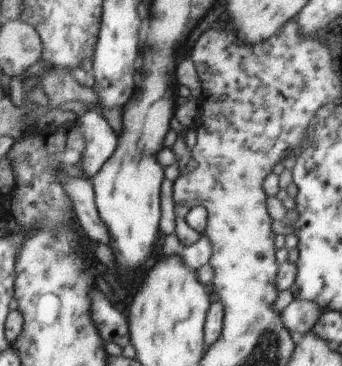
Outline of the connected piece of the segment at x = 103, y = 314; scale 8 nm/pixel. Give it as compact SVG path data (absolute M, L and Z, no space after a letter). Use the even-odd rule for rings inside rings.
M100 290L92 292L92 320L100 324L100 332L104 332L104 340L112 342L116 336L118 346L130 344L131 330L128 330L128 322L124 314L116 310Z

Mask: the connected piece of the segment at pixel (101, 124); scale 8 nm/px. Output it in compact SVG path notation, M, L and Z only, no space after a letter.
M94 110L82 116L80 124L87 141L83 156L83 174L94 176L114 152L116 134L110 124Z

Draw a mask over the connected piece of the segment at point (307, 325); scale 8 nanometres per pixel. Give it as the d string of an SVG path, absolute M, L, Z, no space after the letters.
M294 299L281 312L283 323L290 332L308 332L318 322L324 309L314 301Z

